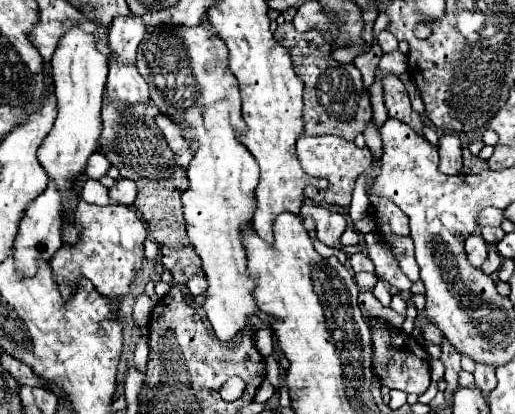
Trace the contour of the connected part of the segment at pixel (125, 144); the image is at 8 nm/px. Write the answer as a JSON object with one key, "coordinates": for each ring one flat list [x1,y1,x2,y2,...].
{"coordinates":[[104,94,104,130,98,138,98,148,108,158,108,162,120,170,120,178,130,178,136,182,138,196,132,208,136,210,140,220,146,222,150,236,158,244,160,262,174,274,174,282,184,284,192,276,204,276,204,272,198,254,194,254,192,244,188,242,186,222,182,216,180,196,184,190,188,190,186,168,182,170,174,162,172,150,168,148,164,134,154,122,158,114,158,106,150,100,142,104,124,104,120,100,112,100,110,104,108,94]]}

